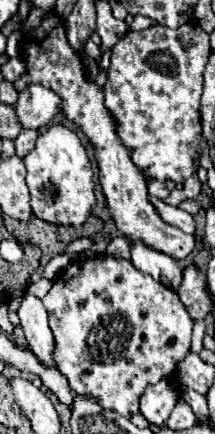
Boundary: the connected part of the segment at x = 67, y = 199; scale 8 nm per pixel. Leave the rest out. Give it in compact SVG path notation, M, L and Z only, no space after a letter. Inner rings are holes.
M51 125L37 137L35 149L23 161L27 167L33 213L55 225L83 225L95 205L95 185L93 167L79 137L63 125Z

